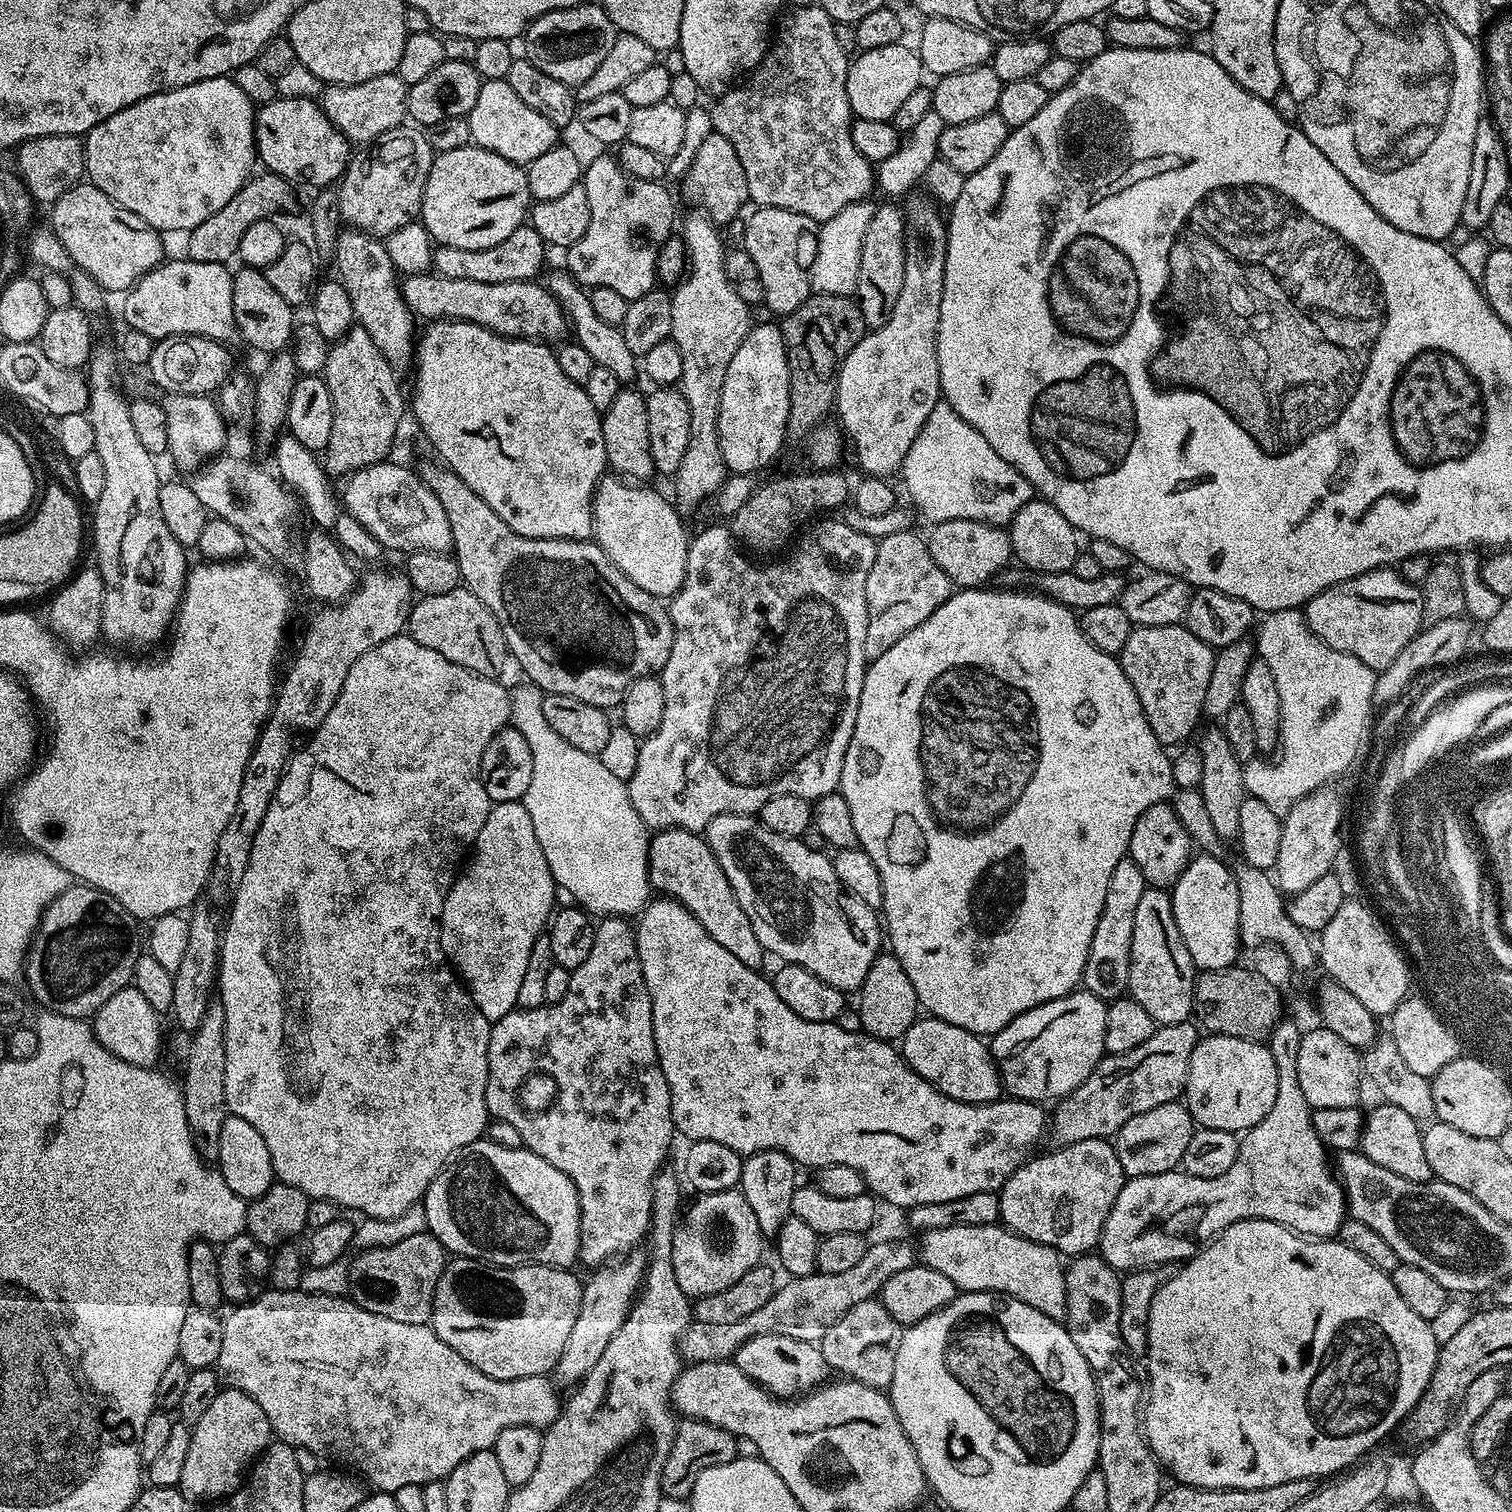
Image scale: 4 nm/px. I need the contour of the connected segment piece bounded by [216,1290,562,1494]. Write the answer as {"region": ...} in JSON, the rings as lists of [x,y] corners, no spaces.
{"region":[[[297,1290],[294,1292],[265,1291],[254,1300],[231,1309],[229,1316],[223,1317],[222,1354],[218,1354],[216,1368],[223,1383],[230,1388],[237,1388],[242,1394],[254,1398],[258,1406],[262,1406],[266,1418],[270,1422],[277,1441],[291,1444],[293,1448],[305,1448],[320,1457],[321,1461],[333,1460],[333,1465],[343,1466],[353,1473],[359,1474],[373,1489],[389,1494],[400,1494],[403,1488],[423,1486],[443,1481],[466,1458],[479,1452],[487,1452],[496,1443],[498,1434],[510,1426],[530,1426],[547,1429],[556,1421],[562,1407],[562,1396],[556,1393],[557,1385],[547,1375],[527,1376],[513,1380],[490,1378],[490,1374],[482,1374],[458,1350],[446,1346],[442,1338],[428,1324],[411,1324],[410,1322],[394,1322],[394,1318],[382,1318],[382,1314],[370,1314],[370,1310],[362,1310],[350,1298],[340,1294],[317,1294]]]}

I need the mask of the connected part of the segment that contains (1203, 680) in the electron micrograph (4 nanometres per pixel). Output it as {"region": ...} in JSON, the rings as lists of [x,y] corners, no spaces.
{"region":[[[1183,623],[1170,626],[1133,627],[1130,638],[1126,638],[1126,646],[1118,657],[1126,678],[1130,678],[1130,686],[1134,686],[1134,694],[1138,694],[1138,702],[1146,714],[1146,722],[1150,722],[1150,730],[1165,746],[1180,746],[1196,728],[1196,723],[1204,716],[1203,702],[1206,688],[1210,683],[1210,674],[1214,670],[1217,653],[1202,638],[1190,634]]]}

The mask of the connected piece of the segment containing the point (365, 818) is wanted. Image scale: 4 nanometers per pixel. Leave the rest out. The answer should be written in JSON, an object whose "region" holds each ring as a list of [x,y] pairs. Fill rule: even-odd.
{"region":[[[401,634],[401,635],[399,635],[399,636],[395,636],[395,637],[394,637],[394,638],[390,638],[390,639],[389,639],[389,640],[387,640],[387,641],[386,641],[386,642],[382,642],[382,643],[381,643],[381,644],[379,644],[379,645],[378,645],[378,646],[374,646],[374,647],[373,647],[373,648],[371,648],[371,649],[370,649],[370,650],[366,650],[366,654],[362,654],[362,658],[358,658],[358,662],[354,662],[354,666],[350,666],[350,674],[346,674],[346,682],[342,682],[342,690],[341,690],[341,691],[340,691],[340,693],[339,693],[339,694],[338,694],[338,698],[337,698],[337,699],[336,699],[336,701],[335,701],[335,702],[334,702],[334,706],[333,706],[333,707],[332,707],[332,709],[331,709],[331,710],[330,710],[330,714],[326,714],[326,718],[325,718],[325,719],[324,719],[324,721],[323,721],[323,722],[321,722],[321,724],[320,724],[320,725],[319,725],[319,726],[318,726],[318,727],[316,727],[316,731],[315,731],[315,732],[313,732],[313,733],[311,733],[311,736],[310,736],[310,739],[309,739],[309,740],[312,740],[312,741],[310,741],[310,742],[309,742],[309,744],[308,744],[308,745],[306,745],[306,746],[305,746],[305,748],[304,748],[304,749],[302,749],[302,750],[301,750],[301,752],[300,752],[300,749],[299,749],[299,751],[297,751],[297,752],[296,752],[296,753],[295,753],[295,755],[293,755],[293,756],[292,756],[292,757],[291,757],[291,759],[289,759],[289,762],[288,762],[288,767],[287,767],[287,768],[285,768],[285,769],[284,769],[284,775],[283,775],[283,776],[281,776],[281,777],[280,777],[280,785],[279,785],[279,786],[278,786],[278,790],[277,790],[277,791],[276,791],[276,793],[275,793],[275,794],[274,794],[274,798],[273,798],[273,799],[272,799],[272,801],[271,801],[271,802],[270,802],[270,806],[269,806],[269,807],[268,807],[268,809],[267,809],[267,810],[266,810],[266,818],[262,818],[262,826],[258,826],[258,834],[257,834],[257,835],[256,835],[256,837],[255,837],[255,838],[254,838],[254,846],[253,846],[253,847],[252,847],[252,849],[251,849],[251,850],[250,850],[250,862],[249,862],[249,863],[248,863],[248,865],[247,865],[247,866],[246,866],[246,874],[242,874],[242,882],[241,882],[241,883],[240,883],[240,885],[239,885],[239,886],[238,886],[238,890],[237,890],[237,891],[236,891],[236,894],[235,894],[235,896],[233,896],[233,897],[232,897],[232,903],[231,903],[231,905],[230,905],[230,911],[232,911],[232,913],[230,913],[230,914],[229,914],[229,916],[228,916],[228,925],[226,925],[226,926],[225,926],[225,925],[223,925],[223,928],[222,928],[222,939],[221,939],[221,942],[220,942],[220,966],[219,966],[219,969],[218,969],[218,999],[219,999],[219,1002],[220,1002],[220,1004],[221,1004],[221,1005],[222,1005],[222,1007],[223,1007],[223,1008],[224,1008],[224,1017],[225,1017],[225,1018],[226,1018],[226,1026],[225,1026],[225,1027],[224,1027],[224,1033],[225,1033],[225,1034],[226,1034],[226,1106],[227,1106],[227,1107],[228,1107],[228,1110],[229,1110],[229,1113],[231,1113],[231,1115],[233,1115],[233,1116],[237,1116],[237,1117],[238,1117],[238,1118],[246,1118],[246,1122],[250,1122],[250,1126],[254,1126],[254,1130],[258,1130],[258,1134],[262,1134],[262,1142],[266,1142],[266,1150],[270,1150],[270,1162],[271,1162],[271,1163],[272,1163],[272,1170],[273,1170],[273,1173],[274,1173],[274,1176],[275,1176],[275,1179],[276,1179],[276,1180],[277,1180],[277,1181],[279,1181],[279,1183],[281,1183],[281,1184],[289,1184],[289,1185],[290,1185],[290,1186],[298,1186],[298,1190],[302,1190],[302,1194],[306,1194],[306,1195],[307,1195],[307,1196],[308,1196],[308,1197],[309,1197],[309,1198],[311,1198],[311,1199],[313,1199],[313,1200],[332,1200],[332,1201],[334,1201],[334,1202],[335,1202],[335,1203],[336,1203],[336,1205],[337,1205],[337,1206],[339,1206],[339,1207],[340,1207],[340,1208],[341,1208],[341,1209],[344,1209],[344,1208],[353,1208],[353,1210],[354,1210],[354,1211],[356,1211],[356,1212],[361,1212],[361,1213],[360,1213],[360,1214],[359,1214],[359,1215],[360,1215],[360,1216],[361,1216],[361,1217],[364,1217],[364,1218],[367,1218],[367,1219],[370,1219],[370,1220],[381,1220],[381,1219],[382,1219],[382,1218],[398,1218],[398,1214],[402,1214],[402,1210],[410,1210],[410,1206],[414,1206],[414,1205],[415,1205],[415,1204],[418,1204],[418,1203],[421,1203],[421,1201],[423,1201],[423,1199],[424,1199],[424,1191],[425,1191],[425,1190],[426,1190],[426,1189],[427,1189],[427,1188],[428,1188],[428,1187],[429,1187],[429,1186],[430,1186],[430,1182],[431,1182],[431,1181],[432,1181],[432,1179],[433,1179],[433,1178],[434,1178],[434,1177],[436,1177],[436,1176],[437,1176],[437,1175],[438,1175],[438,1173],[439,1173],[439,1172],[440,1172],[440,1171],[442,1171],[442,1169],[443,1169],[443,1168],[444,1168],[444,1166],[445,1166],[445,1164],[447,1164],[447,1163],[449,1163],[449,1161],[451,1161],[451,1160],[452,1160],[452,1159],[453,1159],[453,1157],[455,1157],[455,1156],[456,1156],[456,1155],[457,1155],[457,1154],[458,1154],[458,1153],[459,1153],[459,1152],[460,1152],[460,1151],[461,1151],[461,1150],[463,1150],[463,1149],[464,1149],[464,1148],[465,1148],[465,1147],[466,1147],[466,1146],[470,1146],[470,1145],[471,1145],[471,1144],[472,1144],[472,1143],[473,1143],[473,1142],[475,1142],[475,1141],[476,1141],[476,1140],[479,1140],[479,1139],[481,1139],[481,1137],[483,1137],[483,1136],[484,1136],[484,1135],[485,1135],[485,1132],[486,1132],[486,1129],[487,1129],[487,1127],[488,1127],[488,1125],[489,1125],[489,1123],[490,1123],[490,1117],[489,1117],[489,1115],[488,1115],[488,1111],[487,1111],[487,1110],[486,1110],[486,1082],[487,1082],[487,1081],[488,1081],[488,1047],[489,1047],[489,1046],[490,1046],[490,1030],[491,1030],[491,1029],[492,1029],[492,1024],[491,1024],[491,1023],[490,1023],[490,1021],[489,1021],[489,1020],[488,1020],[488,1019],[486,1019],[486,1018],[485,1018],[485,1017],[484,1017],[484,1015],[483,1015],[483,1014],[482,1014],[482,1010],[478,1010],[478,1006],[474,1006],[474,1002],[473,1002],[473,1001],[472,1001],[472,996],[471,996],[471,994],[470,994],[470,993],[468,993],[468,990],[467,990],[467,988],[465,988],[465,987],[464,987],[464,985],[463,985],[463,983],[461,983],[461,981],[460,981],[460,980],[459,980],[459,979],[458,979],[458,976],[457,976],[457,973],[456,973],[456,972],[455,972],[455,971],[454,971],[454,969],[453,969],[453,967],[452,967],[452,965],[451,965],[451,964],[449,964],[449,963],[448,963],[448,958],[447,958],[447,956],[445,956],[445,954],[444,954],[444,951],[443,951],[443,950],[441,950],[441,948],[440,948],[440,915],[441,915],[441,914],[442,914],[442,906],[443,906],[443,905],[444,905],[444,903],[445,903],[445,902],[446,902],[446,894],[447,894],[447,893],[448,893],[448,892],[449,892],[449,890],[450,890],[450,889],[451,889],[451,888],[452,888],[452,884],[453,884],[453,883],[454,883],[454,881],[455,881],[455,880],[456,880],[456,878],[457,878],[457,875],[458,875],[458,869],[459,869],[459,868],[460,868],[460,867],[461,867],[461,864],[462,864],[462,861],[463,861],[463,860],[464,860],[464,859],[465,859],[465,856],[466,856],[466,853],[467,853],[467,852],[468,852],[468,851],[469,851],[469,849],[471,849],[471,848],[472,848],[472,847],[473,847],[473,845],[475,845],[475,843],[476,843],[476,839],[477,839],[477,838],[478,838],[478,834],[479,834],[479,833],[480,833],[480,831],[481,831],[481,830],[482,830],[482,826],[483,826],[483,825],[484,825],[484,823],[485,823],[485,822],[486,822],[486,818],[487,818],[487,817],[488,817],[488,815],[489,815],[489,814],[490,814],[490,810],[491,810],[491,809],[492,809],[492,806],[493,806],[493,803],[494,803],[494,802],[493,802],[493,800],[492,800],[492,799],[491,799],[491,798],[489,798],[489,797],[488,797],[488,795],[487,795],[487,794],[486,794],[486,790],[485,790],[485,789],[484,789],[484,780],[483,780],[483,778],[481,778],[481,776],[480,776],[480,767],[481,767],[481,766],[482,766],[482,754],[486,754],[486,746],[490,746],[490,738],[494,738],[494,734],[498,734],[498,730],[502,730],[502,729],[503,729],[503,728],[507,728],[507,727],[509,727],[509,724],[510,724],[510,698],[509,698],[509,697],[508,697],[508,693],[509,693],[509,689],[508,689],[508,688],[507,688],[507,687],[505,687],[505,688],[503,688],[503,686],[502,686],[502,685],[500,685],[500,684],[499,684],[499,683],[500,683],[500,682],[501,682],[501,681],[500,681],[500,680],[499,680],[499,679],[496,679],[496,678],[493,678],[493,677],[491,677],[491,676],[480,676],[480,675],[479,675],[479,674],[477,674],[477,673],[476,673],[476,672],[471,672],[471,671],[470,671],[470,670],[466,670],[466,669],[465,669],[465,668],[463,668],[463,667],[462,667],[462,666],[458,666],[458,665],[457,665],[457,664],[455,664],[455,663],[454,663],[454,662],[446,662],[446,658],[442,658],[442,654],[437,654],[437,653],[436,653],[436,652],[435,652],[435,650],[426,650],[426,646],[422,646],[422,645],[421,645],[421,644],[419,644],[419,643],[418,643],[418,642],[414,642],[414,638],[413,638],[413,637],[412,637],[412,636],[409,636],[409,635],[407,635],[407,634]]]}

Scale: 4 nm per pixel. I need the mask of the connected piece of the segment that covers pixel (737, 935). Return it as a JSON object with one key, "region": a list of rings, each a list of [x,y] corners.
{"region":[[[681,828],[657,831],[648,841],[648,880],[661,897],[677,900],[686,906],[686,910],[702,922],[706,934],[710,934],[710,938],[725,950],[730,950],[742,966],[763,969],[766,953],[762,942],[758,942],[758,934],[754,934],[754,926],[750,926],[742,902],[738,902],[722,866],[718,866],[718,858],[714,858],[703,835]]]}

